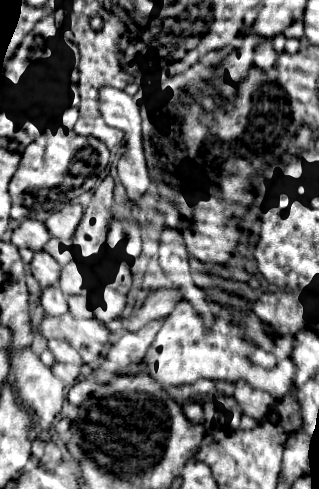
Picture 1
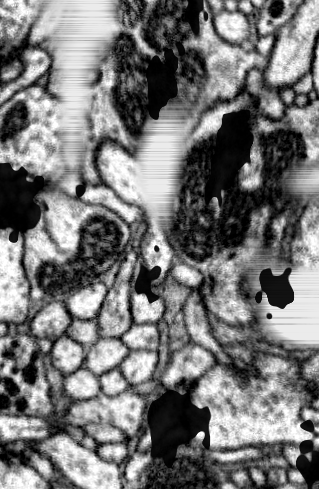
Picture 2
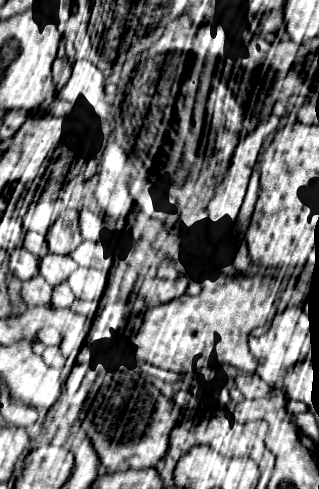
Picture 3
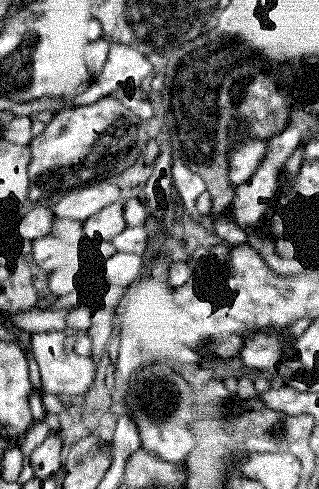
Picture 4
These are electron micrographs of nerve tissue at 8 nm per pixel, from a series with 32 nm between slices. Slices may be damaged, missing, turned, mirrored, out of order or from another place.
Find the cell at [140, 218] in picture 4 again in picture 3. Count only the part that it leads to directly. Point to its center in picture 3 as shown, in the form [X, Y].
[94, 227]

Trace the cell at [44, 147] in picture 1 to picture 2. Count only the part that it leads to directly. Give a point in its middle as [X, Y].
[68, 239]

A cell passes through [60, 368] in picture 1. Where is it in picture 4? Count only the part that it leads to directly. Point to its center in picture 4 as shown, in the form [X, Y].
[84, 347]

